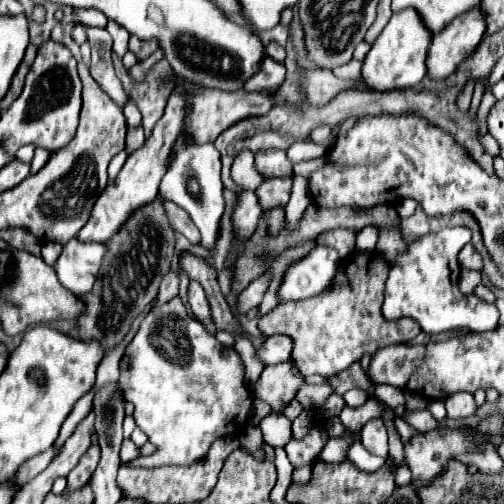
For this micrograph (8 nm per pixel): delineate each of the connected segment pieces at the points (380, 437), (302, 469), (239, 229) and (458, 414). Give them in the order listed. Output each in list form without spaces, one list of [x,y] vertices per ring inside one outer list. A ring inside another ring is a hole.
[[[370,419],[362,427],[362,445],[372,455],[378,455],[378,457],[388,455],[388,435],[386,435],[382,419]]]
[[[306,463],[306,465],[300,465],[294,469],[292,473],[292,483],[290,485],[296,485],[296,487],[304,487],[312,481],[312,475],[314,475],[314,463]]]
[[[240,191],[236,195],[234,211],[232,211],[232,227],[234,227],[234,243],[246,241],[254,235],[258,227],[258,219],[262,215],[262,207],[256,201],[252,191]]]
[[[466,391],[448,395],[444,399],[444,403],[446,403],[446,411],[448,411],[450,419],[464,419],[464,417],[470,417],[476,413],[474,397],[472,397],[472,393],[466,393]]]

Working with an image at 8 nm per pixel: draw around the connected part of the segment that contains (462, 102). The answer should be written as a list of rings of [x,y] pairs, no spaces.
[[[470,80],[465,86],[463,92],[459,95],[457,99],[457,105],[460,110],[467,111],[469,109],[472,100],[472,95],[474,92],[474,86],[474,82]]]

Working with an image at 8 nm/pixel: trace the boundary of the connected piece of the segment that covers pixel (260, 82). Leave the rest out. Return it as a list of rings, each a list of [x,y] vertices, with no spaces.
[[[264,55],[260,61],[260,69],[246,81],[246,91],[276,91],[286,75],[284,63],[274,61],[270,55]]]

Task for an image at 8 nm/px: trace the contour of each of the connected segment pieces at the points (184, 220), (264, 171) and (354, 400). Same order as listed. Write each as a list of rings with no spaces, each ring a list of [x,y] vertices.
[[[162,199],[162,203],[164,203],[164,209],[166,209],[166,215],[168,215],[170,225],[172,225],[176,231],[180,231],[182,235],[186,235],[190,243],[198,243],[198,241],[200,241],[200,235],[198,235],[198,229],[194,227],[190,215],[188,215],[182,207],[178,207],[176,203],[170,203],[170,201],[166,201],[166,199]]]
[[[266,149],[256,153],[256,169],[262,177],[286,177],[292,175],[292,163],[282,149]]]
[[[352,389],[352,391],[346,391],[344,393],[344,401],[346,401],[346,405],[350,405],[350,407],[360,407],[360,405],[364,405],[366,401],[368,401],[368,391],[362,391],[362,389]]]

